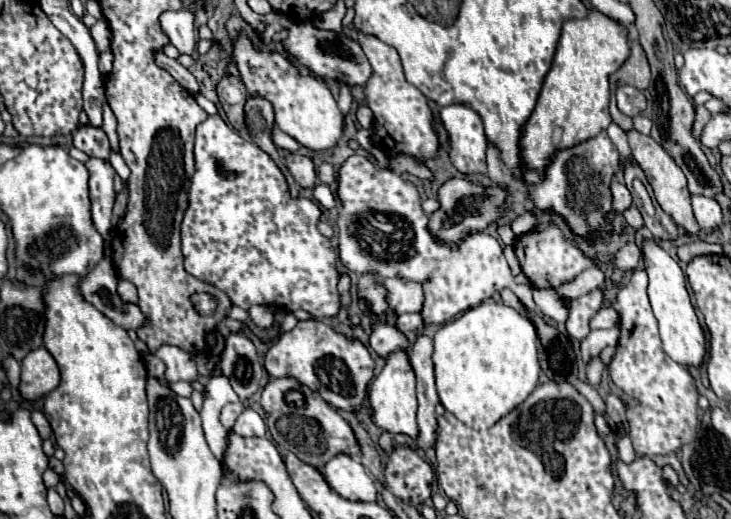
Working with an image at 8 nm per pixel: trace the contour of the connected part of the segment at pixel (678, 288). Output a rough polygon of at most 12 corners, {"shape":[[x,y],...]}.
{"shape":[[644,241],[664,351],[702,367],[706,335],[674,257]]}

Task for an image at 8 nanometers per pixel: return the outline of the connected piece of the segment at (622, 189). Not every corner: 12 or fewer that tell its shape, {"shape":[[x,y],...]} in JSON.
{"shape":[[614,181],[614,209],[624,213],[632,205],[632,193],[624,183]]}

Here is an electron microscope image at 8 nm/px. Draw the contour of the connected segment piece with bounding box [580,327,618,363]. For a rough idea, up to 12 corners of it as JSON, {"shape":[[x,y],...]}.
{"shape":[[618,327],[590,331],[580,341],[580,355],[590,363],[606,345],[618,343]]}

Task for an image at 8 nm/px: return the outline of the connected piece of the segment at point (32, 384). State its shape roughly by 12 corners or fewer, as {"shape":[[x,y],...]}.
{"shape":[[38,347],[22,359],[20,395],[40,399],[56,389],[54,357]]}

